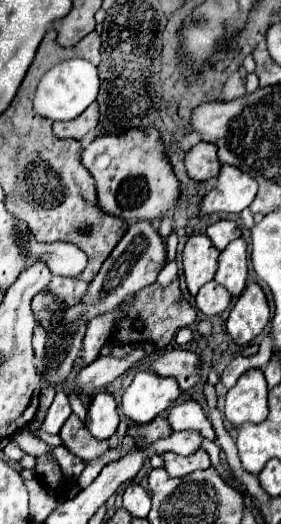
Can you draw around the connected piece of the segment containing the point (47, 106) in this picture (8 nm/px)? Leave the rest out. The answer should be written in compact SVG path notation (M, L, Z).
M70 59L62 61L56 67L52 67L40 81L36 99L34 99L34 109L42 117L48 117L52 121L70 121L78 117L90 103L94 103L98 95L98 71L92 63L86 59Z

